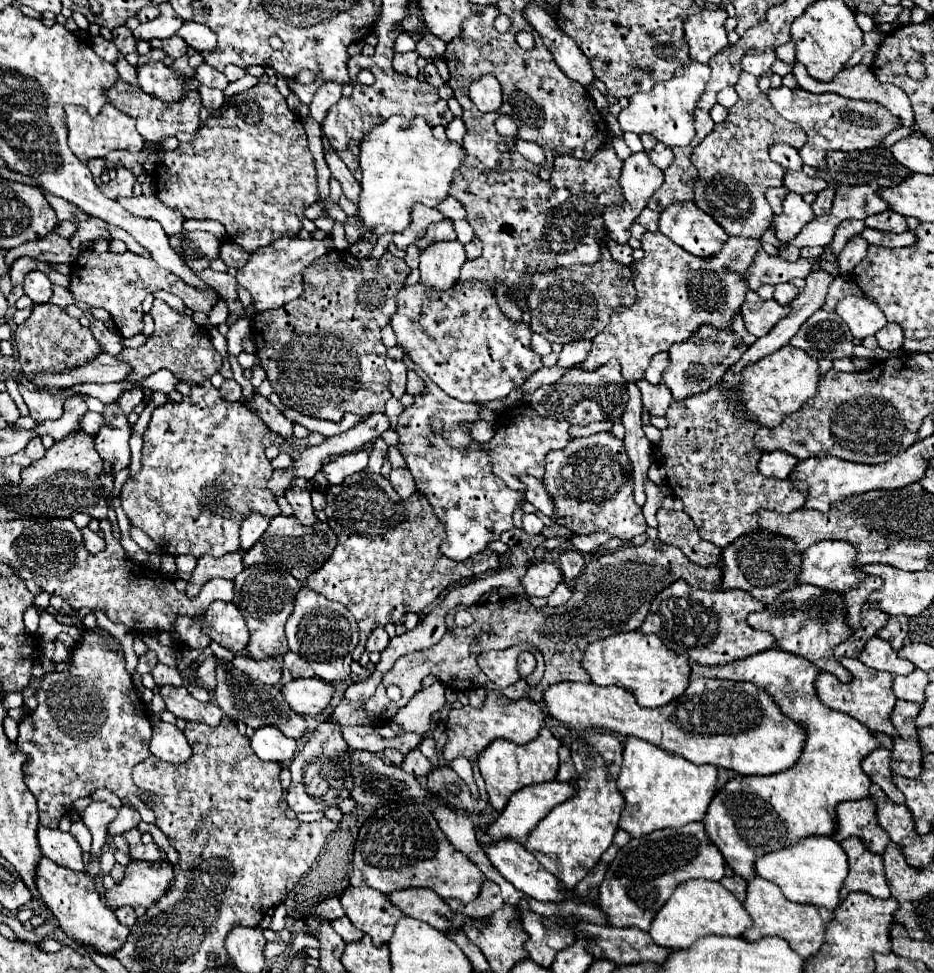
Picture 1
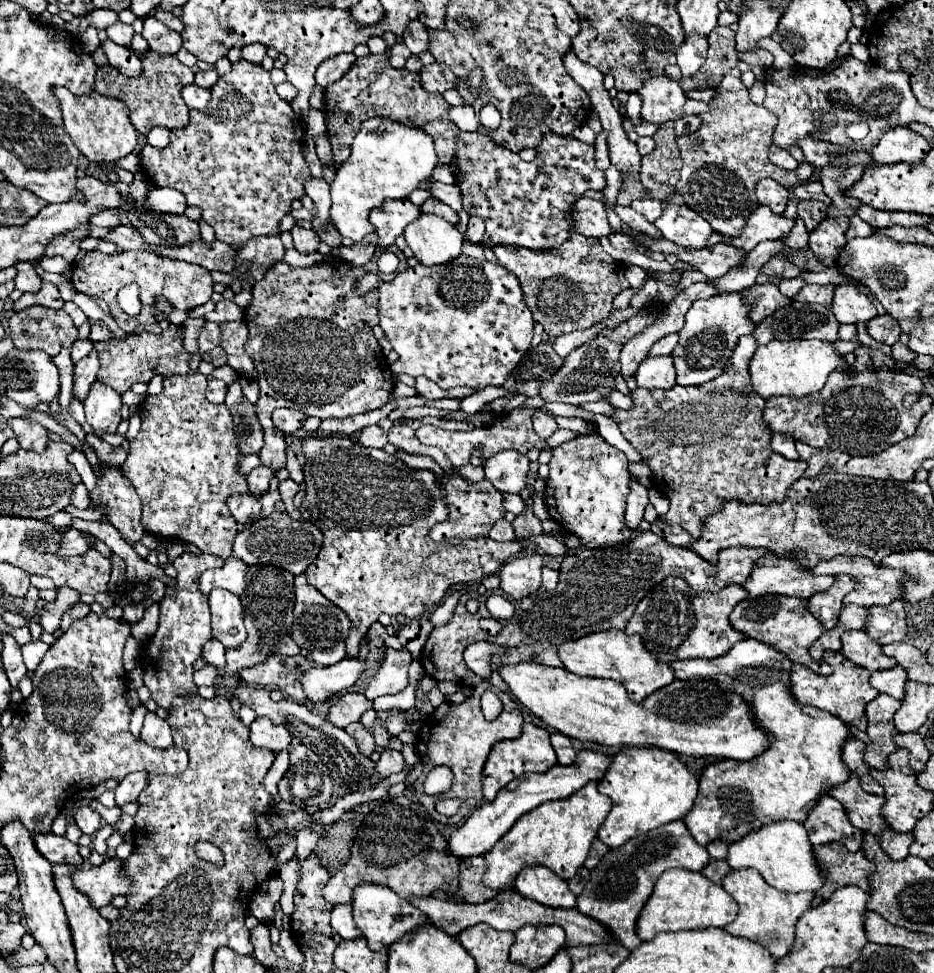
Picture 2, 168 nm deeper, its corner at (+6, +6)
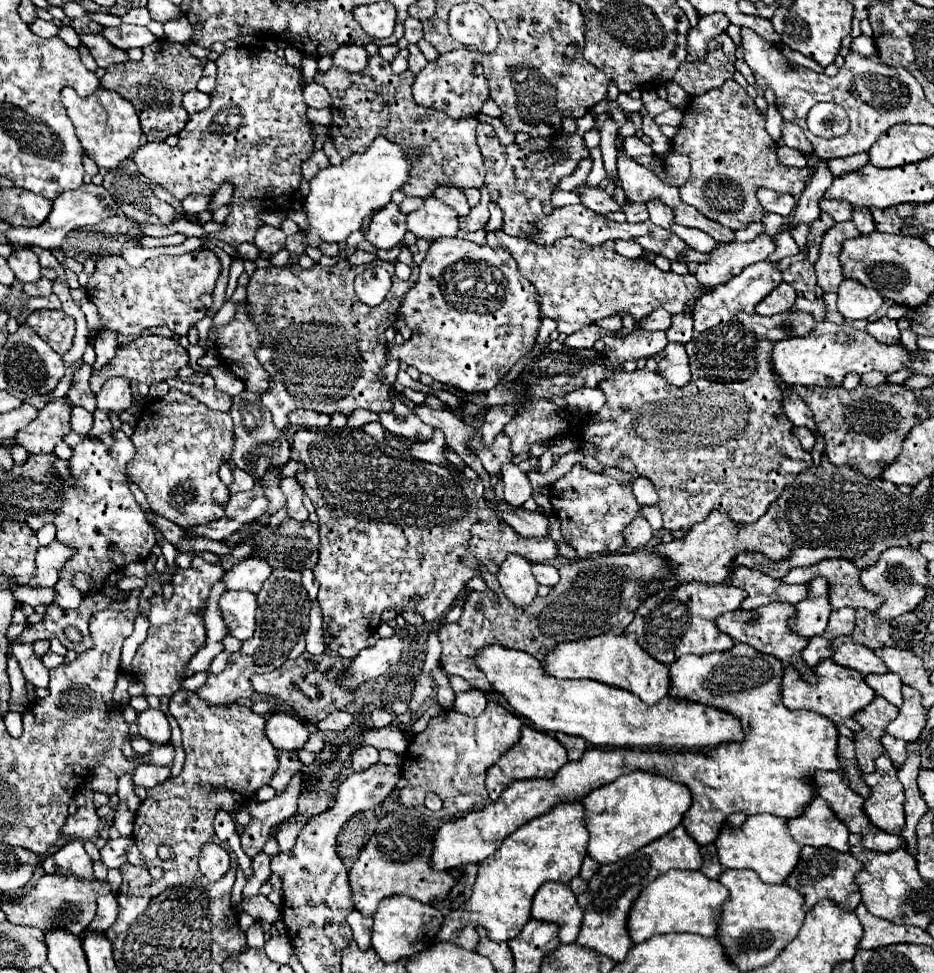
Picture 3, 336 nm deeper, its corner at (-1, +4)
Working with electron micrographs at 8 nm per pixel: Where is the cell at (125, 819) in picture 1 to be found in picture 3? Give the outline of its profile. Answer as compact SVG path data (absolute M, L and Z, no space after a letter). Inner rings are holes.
M138 765L134 771L134 787L146 787L160 785L170 777L170 767L158 767L158 765Z

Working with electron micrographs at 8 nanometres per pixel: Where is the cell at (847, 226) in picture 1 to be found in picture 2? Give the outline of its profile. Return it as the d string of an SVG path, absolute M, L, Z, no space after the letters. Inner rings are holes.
M827 217L817 229L809 233L809 249L827 265L837 263L837 255L845 247L845 231L849 227L849 217Z

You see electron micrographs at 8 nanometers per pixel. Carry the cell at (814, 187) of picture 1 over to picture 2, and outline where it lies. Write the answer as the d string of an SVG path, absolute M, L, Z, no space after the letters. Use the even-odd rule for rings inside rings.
M807 181L807 183L797 185L795 187L795 197L797 199L819 199L825 205L829 205L829 197L825 195L825 191L823 191L819 181Z

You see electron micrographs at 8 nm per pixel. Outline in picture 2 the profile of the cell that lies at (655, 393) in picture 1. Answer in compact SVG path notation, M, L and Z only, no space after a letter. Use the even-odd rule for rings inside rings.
M647 357L635 373L637 387L643 389L671 389L675 385L675 367L671 357Z

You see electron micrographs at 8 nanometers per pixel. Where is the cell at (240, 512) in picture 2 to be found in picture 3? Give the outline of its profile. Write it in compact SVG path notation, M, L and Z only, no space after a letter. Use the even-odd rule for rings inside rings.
M234 469L232 475L234 475L234 483L230 485L230 491L250 491L254 487L254 479L248 473Z

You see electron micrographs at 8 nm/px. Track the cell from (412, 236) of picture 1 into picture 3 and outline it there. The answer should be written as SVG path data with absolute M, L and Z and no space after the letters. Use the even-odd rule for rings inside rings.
M388 203L378 213L372 215L370 227L366 231L366 241L376 249L392 249L402 243L406 233L406 215L400 213L396 203Z

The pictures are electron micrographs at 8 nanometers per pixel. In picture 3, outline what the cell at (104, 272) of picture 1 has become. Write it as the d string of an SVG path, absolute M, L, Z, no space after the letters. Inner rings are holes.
M200 249L186 255L160 255L148 259L142 267L130 267L122 257L106 257L96 261L96 271L88 279L88 299L98 307L100 321L106 329L116 329L120 335L140 335L154 325L168 325L178 337L186 337L190 327L206 317L208 309L202 305L202 295L212 295L220 277L222 263L210 249Z

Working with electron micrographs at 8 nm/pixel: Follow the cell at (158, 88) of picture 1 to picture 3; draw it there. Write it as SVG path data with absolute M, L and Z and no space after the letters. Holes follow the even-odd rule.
M82 33L80 35L80 43L90 51L90 55L98 63L98 67L108 67L110 63L128 61L128 55L124 51L116 49L114 45L108 45L108 41L104 41L104 37L100 37L100 35Z

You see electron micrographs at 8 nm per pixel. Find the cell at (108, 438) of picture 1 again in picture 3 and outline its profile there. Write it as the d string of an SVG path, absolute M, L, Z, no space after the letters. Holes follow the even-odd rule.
M114 377L108 379L100 393L96 395L98 399L98 409L102 409L104 413L122 413L124 409L128 409L132 405L132 387L130 381L124 377Z

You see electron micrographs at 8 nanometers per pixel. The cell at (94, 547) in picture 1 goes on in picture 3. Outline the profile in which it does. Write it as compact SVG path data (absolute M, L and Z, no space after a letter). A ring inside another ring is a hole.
M56 541L48 547L40 547L36 553L36 575L28 581L28 587L54 587L64 565L62 561L68 559L68 555L70 549L64 549L64 545L56 545Z

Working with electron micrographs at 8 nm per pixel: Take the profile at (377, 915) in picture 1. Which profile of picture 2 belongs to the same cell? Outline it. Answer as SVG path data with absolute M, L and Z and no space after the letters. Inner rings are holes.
M363 883L353 889L353 919L357 927L363 931L369 947L373 951L379 951L381 947L389 947L393 941L401 939L401 935L407 935L417 925L429 923L421 911L417 911L413 905L409 905L405 899L397 897L389 887Z

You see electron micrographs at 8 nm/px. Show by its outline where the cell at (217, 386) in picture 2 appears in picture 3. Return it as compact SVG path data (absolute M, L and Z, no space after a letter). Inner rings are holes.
M178 377L168 379L166 383L168 383L170 387L180 389L182 393L192 395L194 399L198 399L200 403L208 405L208 407L210 407L210 409L214 409L214 411L224 411L224 413L228 413L228 411L230 411L230 407L232 407L232 397L230 397L228 393L218 391L218 389L210 389L210 391L206 391L206 389L202 389L200 385L194 385L194 383L184 383L184 381L180 381Z

